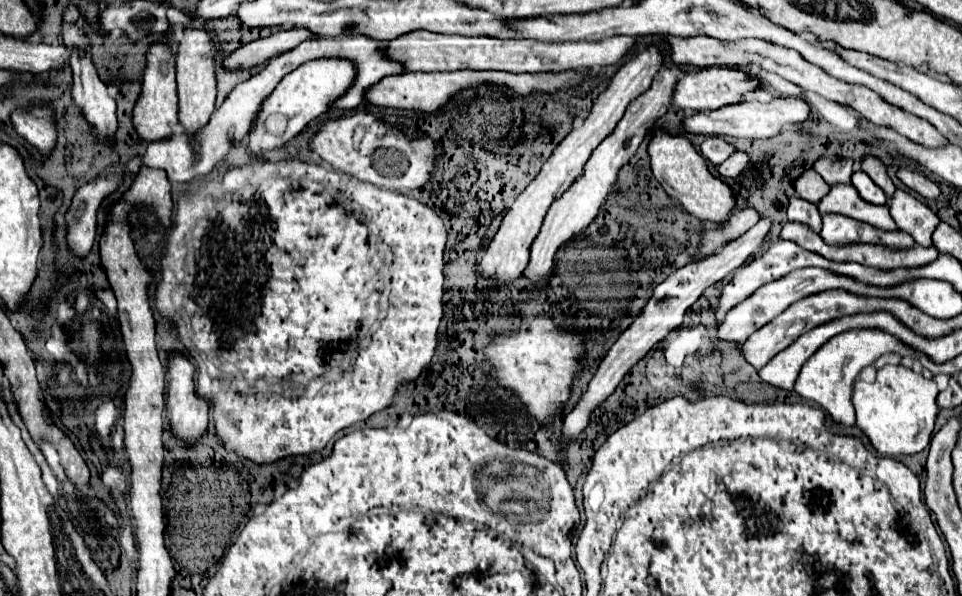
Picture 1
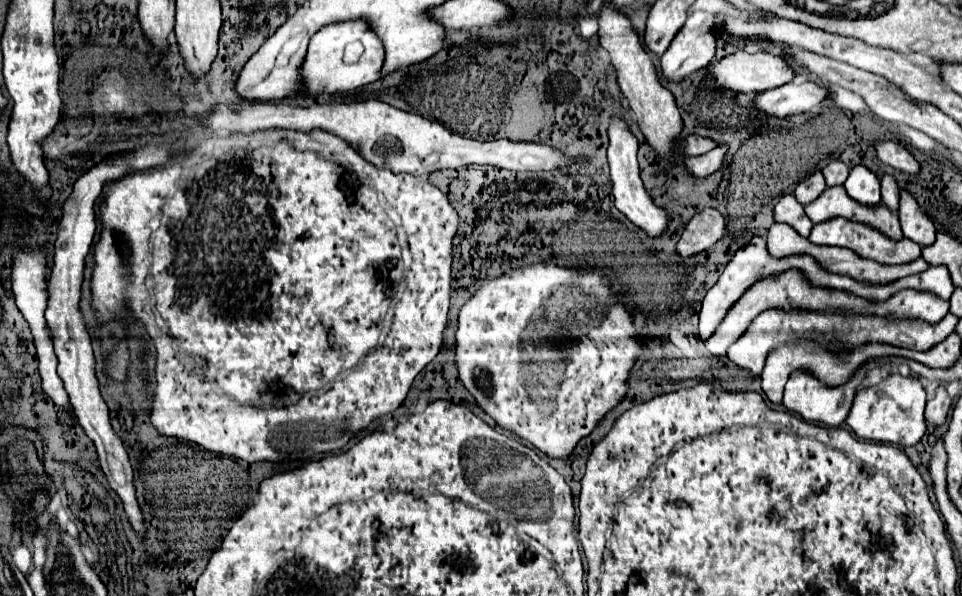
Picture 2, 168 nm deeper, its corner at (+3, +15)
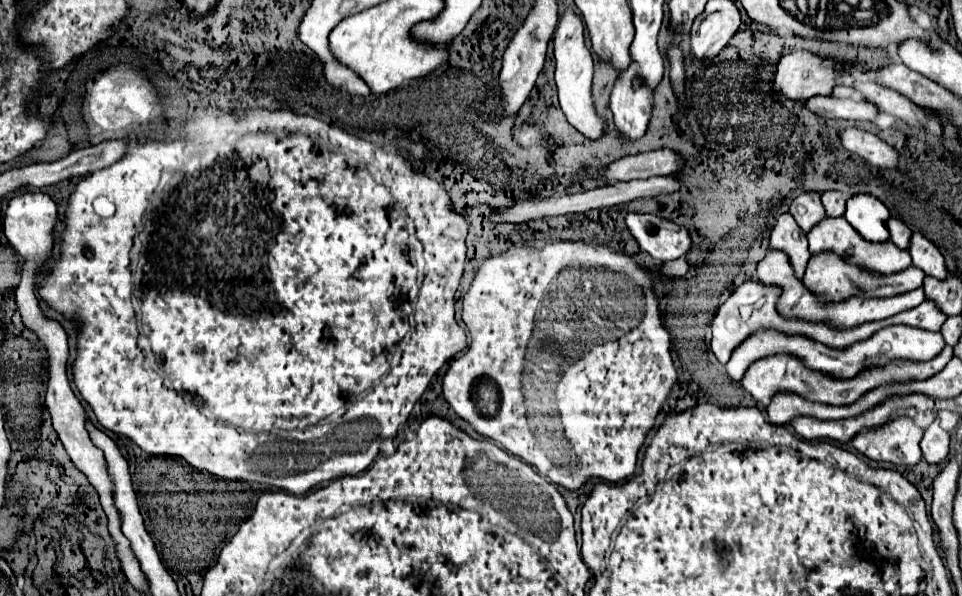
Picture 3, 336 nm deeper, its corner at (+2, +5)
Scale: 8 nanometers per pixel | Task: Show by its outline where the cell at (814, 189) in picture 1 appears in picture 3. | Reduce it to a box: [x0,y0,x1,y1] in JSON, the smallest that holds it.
[790,192,826,232]

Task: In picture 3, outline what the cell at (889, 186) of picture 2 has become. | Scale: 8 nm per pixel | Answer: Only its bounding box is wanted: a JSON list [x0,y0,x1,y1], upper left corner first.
[888,218,910,248]

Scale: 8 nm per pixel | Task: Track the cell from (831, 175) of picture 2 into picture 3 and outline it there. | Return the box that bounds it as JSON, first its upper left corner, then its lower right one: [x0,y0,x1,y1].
[822,190,844,216]

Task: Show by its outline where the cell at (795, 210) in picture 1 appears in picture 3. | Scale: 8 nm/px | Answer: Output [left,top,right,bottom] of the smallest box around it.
[770,212,810,278]

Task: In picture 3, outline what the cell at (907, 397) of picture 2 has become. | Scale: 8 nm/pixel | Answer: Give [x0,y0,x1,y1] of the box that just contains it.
[852,416,924,466]

